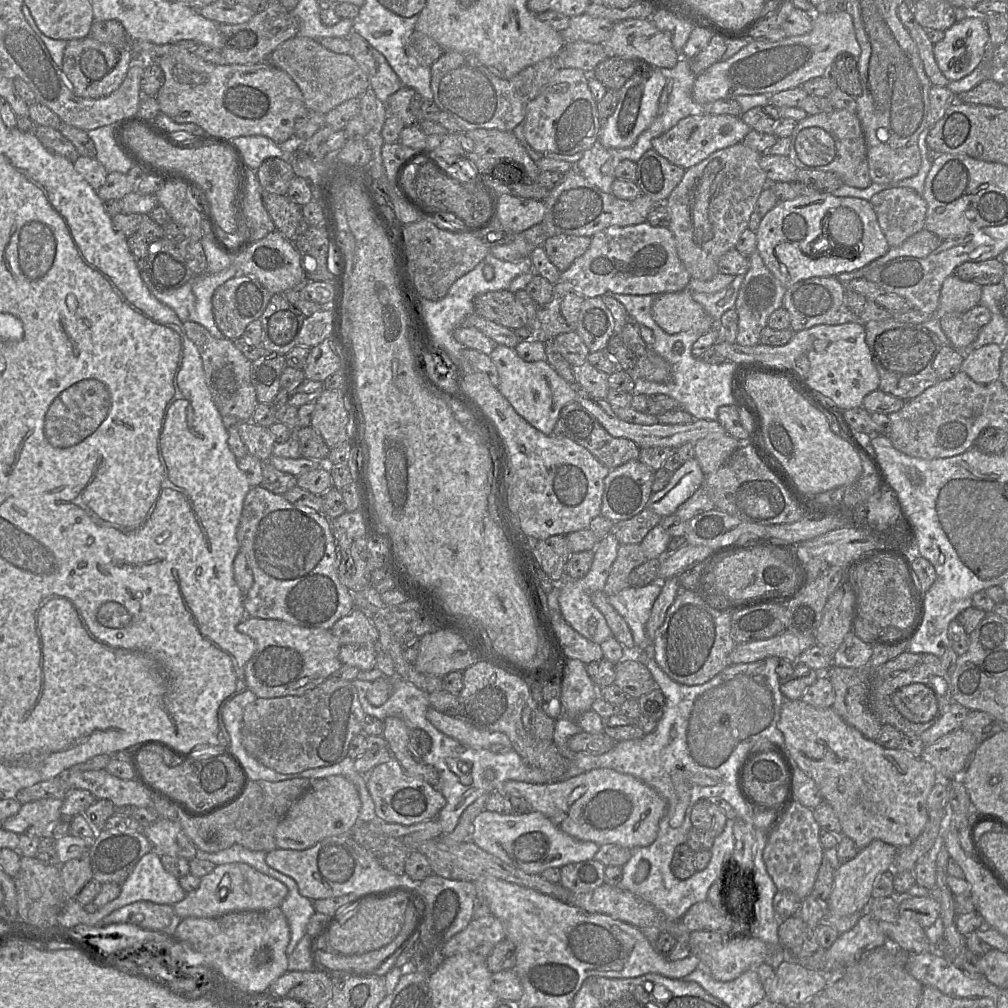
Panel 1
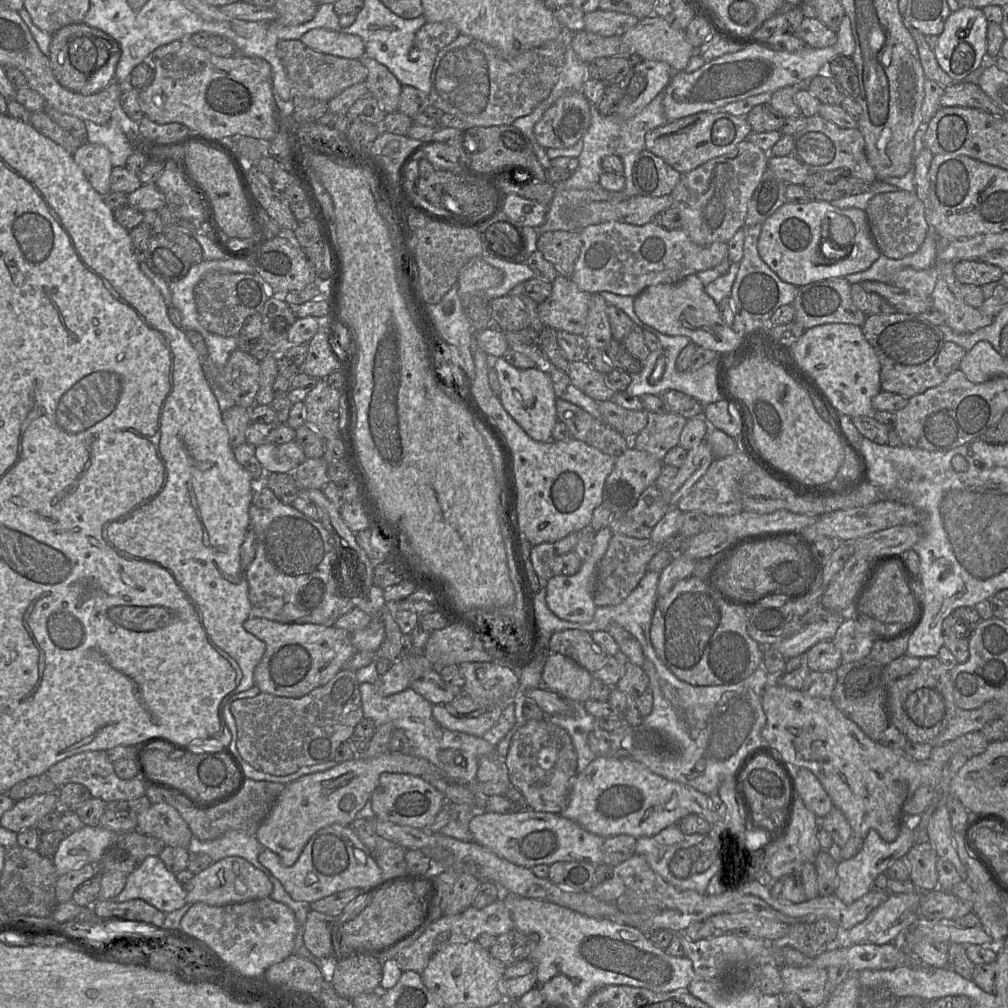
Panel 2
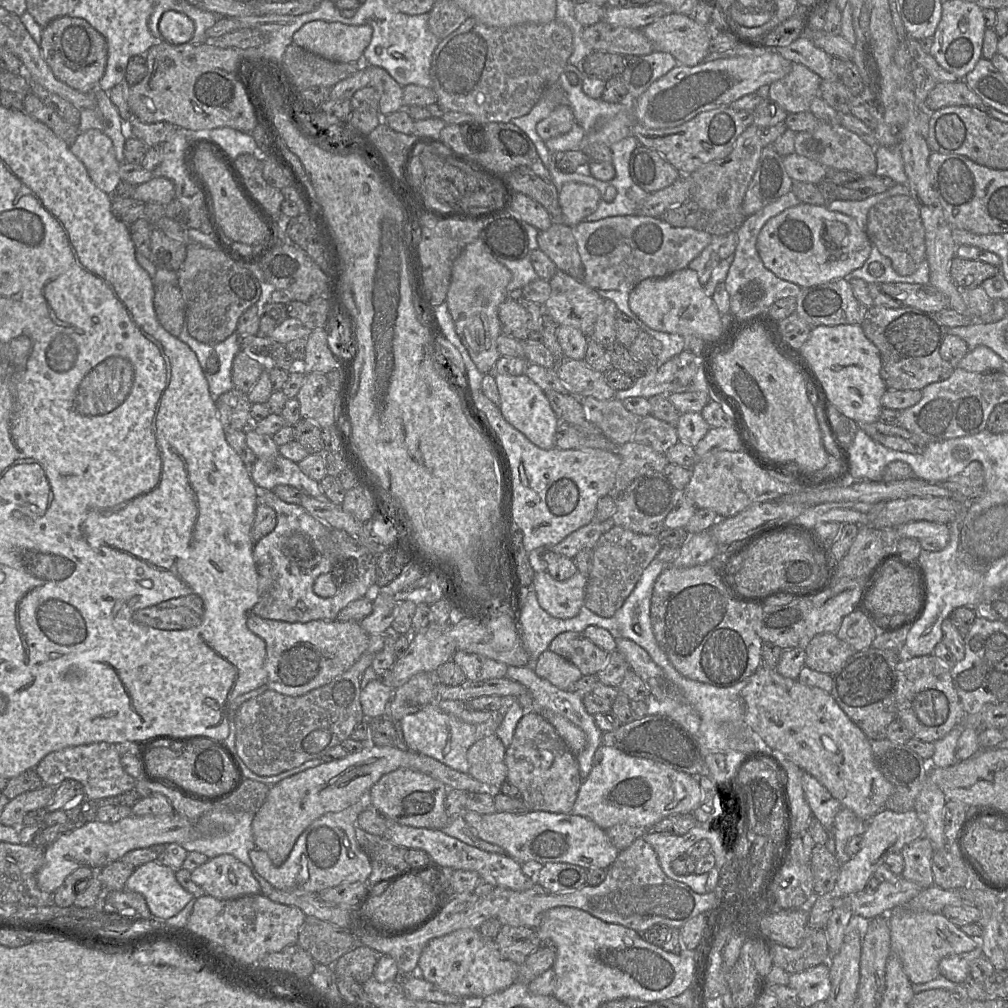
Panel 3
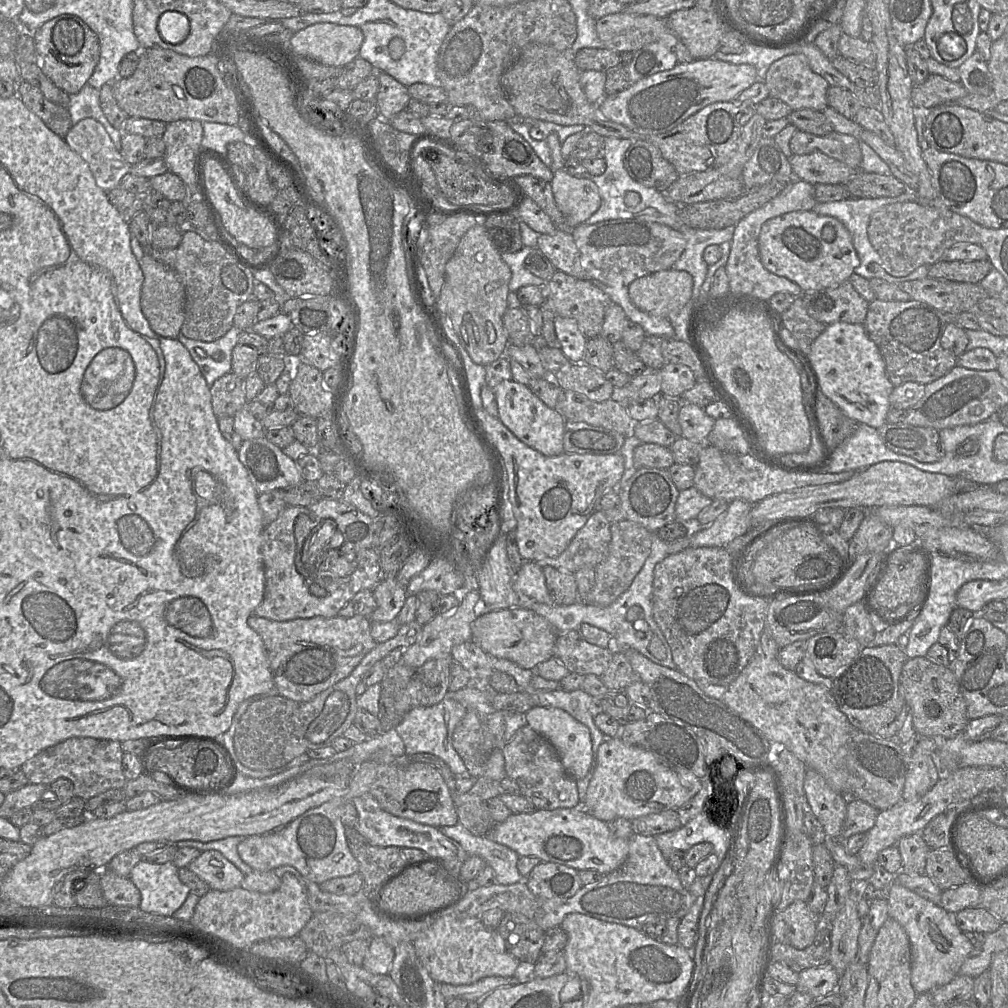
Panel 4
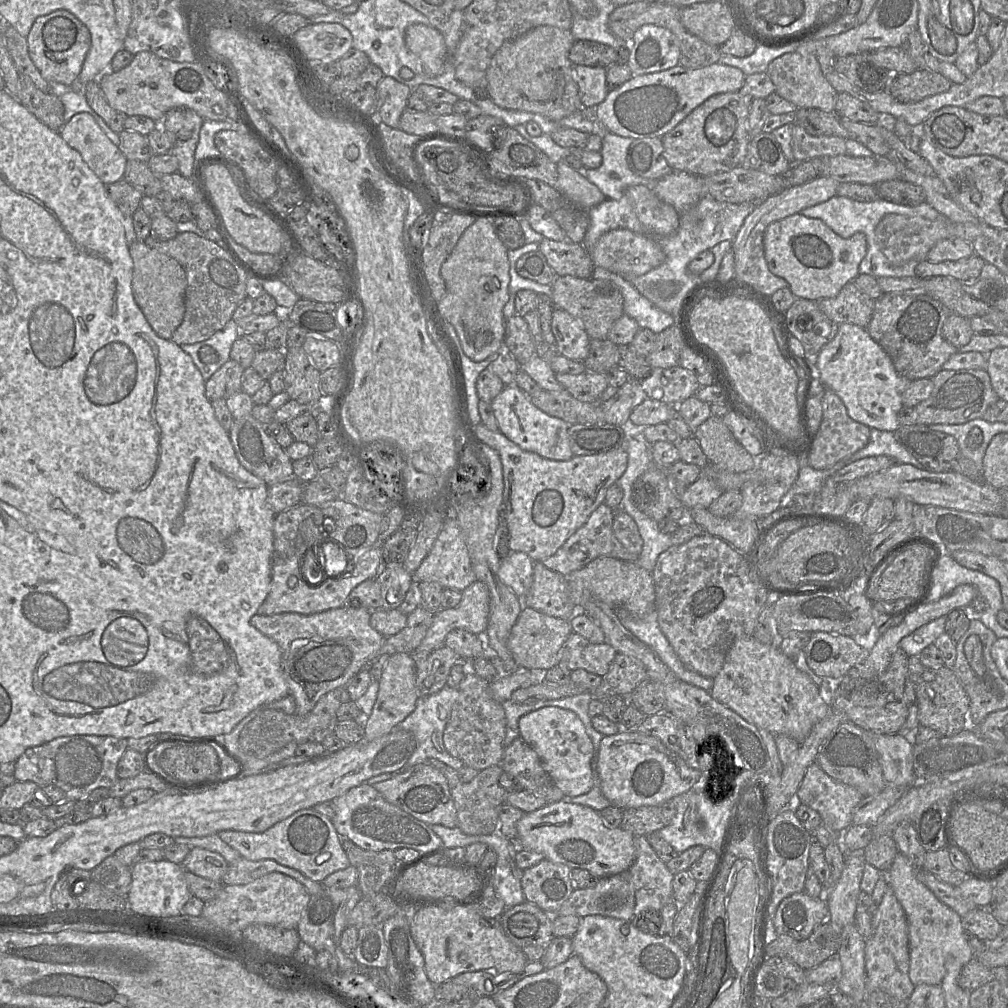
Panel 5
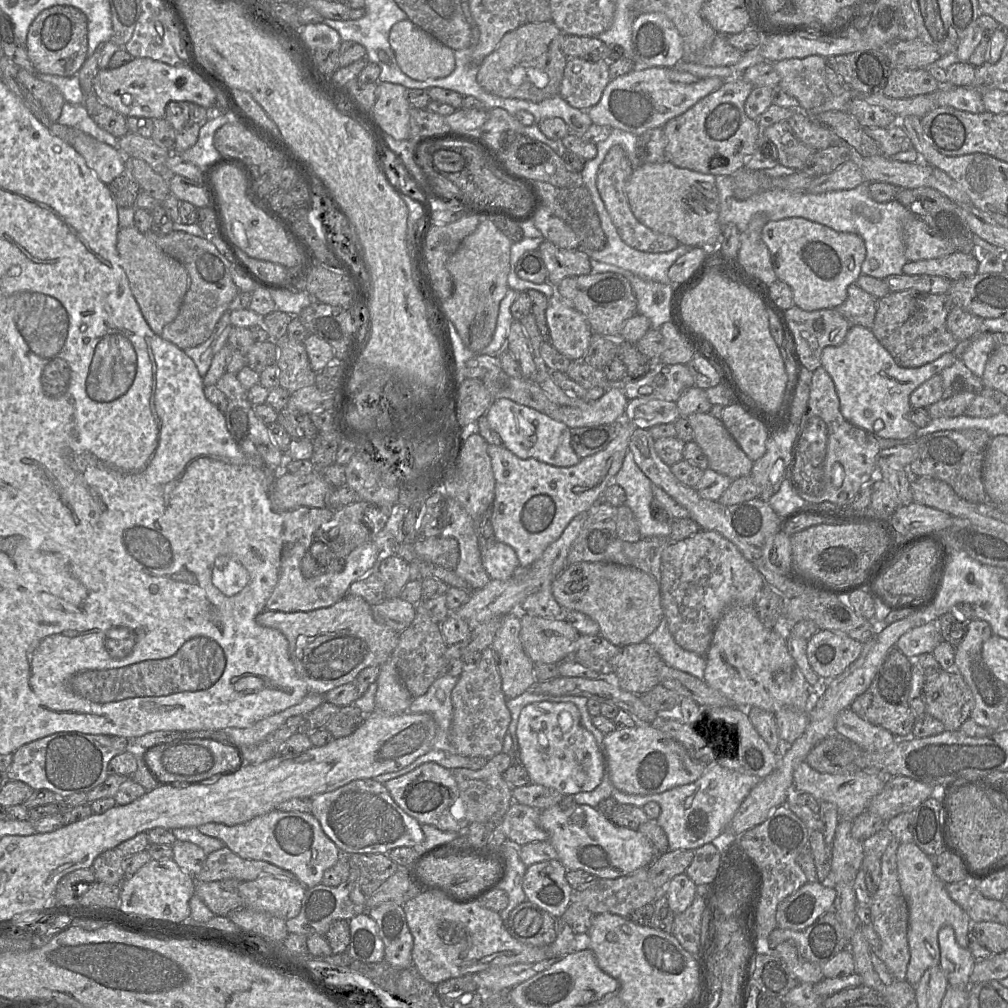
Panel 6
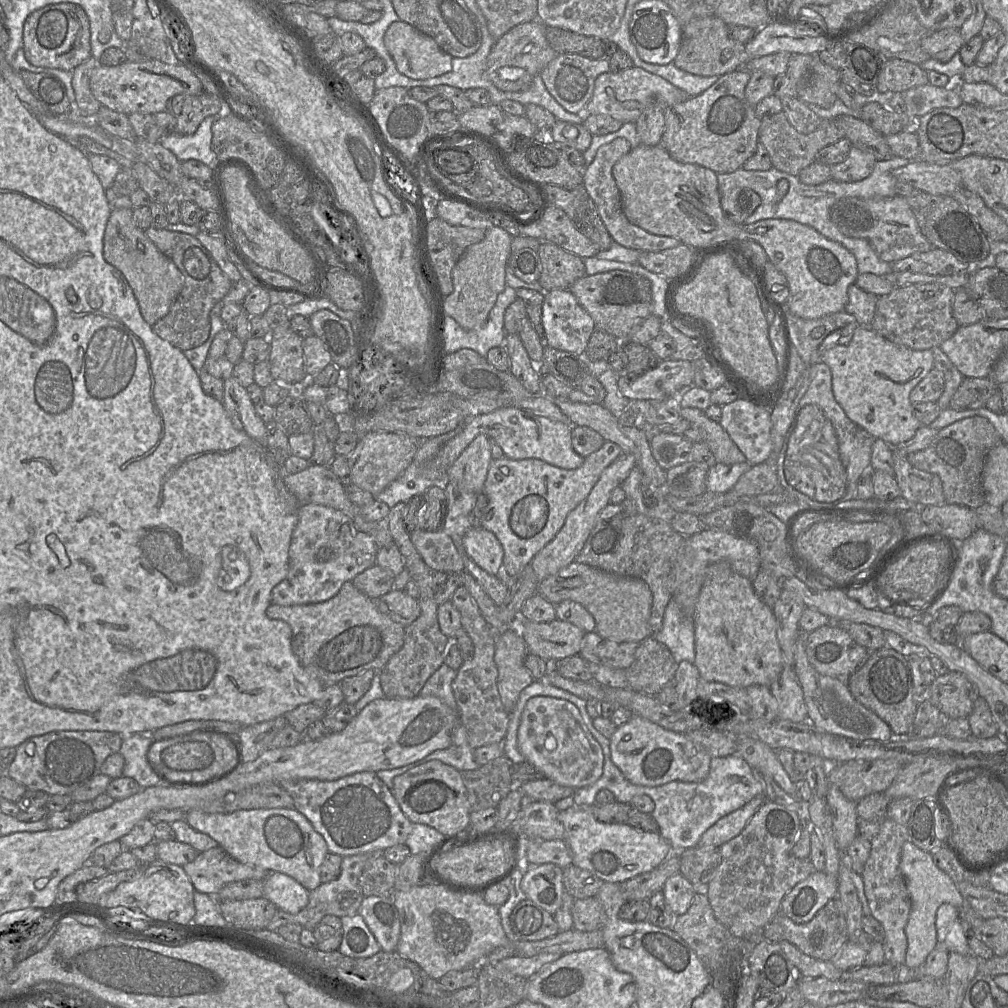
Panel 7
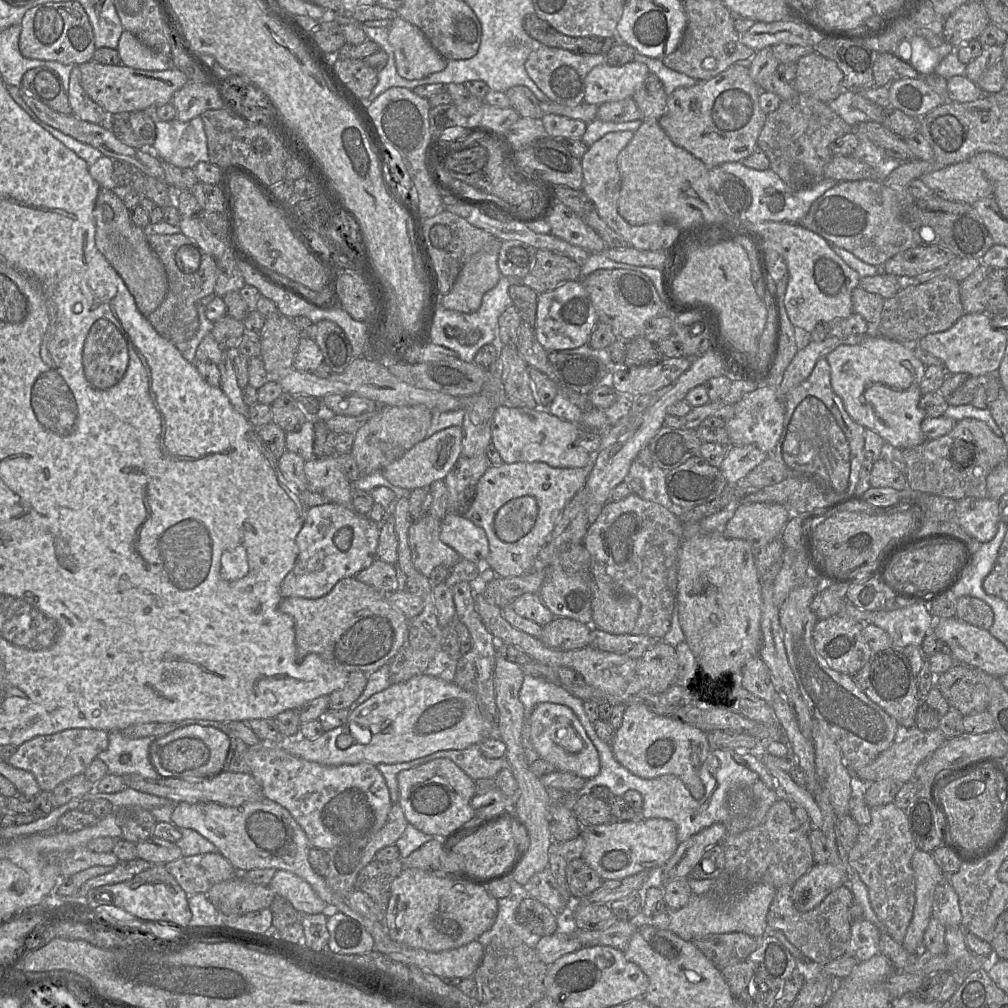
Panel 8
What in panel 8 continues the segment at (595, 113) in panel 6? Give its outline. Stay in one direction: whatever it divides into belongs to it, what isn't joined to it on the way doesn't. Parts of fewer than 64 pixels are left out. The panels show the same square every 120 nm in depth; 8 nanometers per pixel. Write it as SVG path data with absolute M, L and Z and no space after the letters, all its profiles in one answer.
M636 60L622 66L597 65L585 78L584 102L599 106L633 97L649 74L649 68Z

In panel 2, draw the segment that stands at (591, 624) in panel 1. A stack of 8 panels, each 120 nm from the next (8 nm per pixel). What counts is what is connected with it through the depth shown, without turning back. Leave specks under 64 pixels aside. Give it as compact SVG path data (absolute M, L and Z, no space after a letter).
M608 526L595 532L591 556L586 561L583 561L580 570L576 574L569 576L554 575L546 582L546 603L551 612L558 618L577 623L592 621L596 610L593 597L597 567L608 548L611 537L612 532Z

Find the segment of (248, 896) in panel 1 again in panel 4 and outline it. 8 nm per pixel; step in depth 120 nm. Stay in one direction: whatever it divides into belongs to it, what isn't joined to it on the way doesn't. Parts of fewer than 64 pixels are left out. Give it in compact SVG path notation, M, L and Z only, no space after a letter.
M217 850L202 851L200 855L189 863L187 868L205 881L210 889L227 891L241 886L244 874Z

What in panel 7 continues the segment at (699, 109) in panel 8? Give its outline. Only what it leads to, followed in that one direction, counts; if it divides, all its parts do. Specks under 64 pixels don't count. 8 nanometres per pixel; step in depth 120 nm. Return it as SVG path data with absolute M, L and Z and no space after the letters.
M749 71L726 73L697 96L688 98L665 111L665 129L661 145L678 162L697 164L717 174L729 173L755 153L761 119L745 98Z

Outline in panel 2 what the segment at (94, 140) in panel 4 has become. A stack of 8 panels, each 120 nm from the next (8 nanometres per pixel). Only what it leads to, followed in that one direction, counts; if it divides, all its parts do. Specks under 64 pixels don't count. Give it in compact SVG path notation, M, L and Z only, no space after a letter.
M83 143L73 154L73 159L94 190L100 195L106 195L111 191L110 175L113 166L110 152L105 146Z

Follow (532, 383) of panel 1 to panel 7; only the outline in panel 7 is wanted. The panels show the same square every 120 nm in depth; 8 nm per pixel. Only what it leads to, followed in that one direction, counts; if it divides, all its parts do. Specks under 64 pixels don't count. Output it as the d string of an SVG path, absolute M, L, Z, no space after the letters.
M504 406L487 414L467 418L462 431L444 444L437 455L423 465L421 476L430 480L446 480L446 473L454 461L479 434L493 439L502 449L504 457L508 459L535 458L559 468L576 469L582 465L585 458L573 449L571 431L570 423L536 415L514 406Z

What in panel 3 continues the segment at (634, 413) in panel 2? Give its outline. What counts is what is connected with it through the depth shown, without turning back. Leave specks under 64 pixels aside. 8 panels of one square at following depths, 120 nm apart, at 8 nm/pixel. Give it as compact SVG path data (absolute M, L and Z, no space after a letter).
M591 396L579 400L585 418L597 426L614 446L633 440L641 417L628 411L622 401L616 398L597 400Z

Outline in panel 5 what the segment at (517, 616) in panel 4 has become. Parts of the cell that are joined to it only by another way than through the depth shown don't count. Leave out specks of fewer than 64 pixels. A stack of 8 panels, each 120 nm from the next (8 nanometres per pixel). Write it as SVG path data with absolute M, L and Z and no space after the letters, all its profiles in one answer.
M523 606L511 629L507 646L519 668L546 671L559 663L561 649L571 633L572 629L567 619L550 616Z

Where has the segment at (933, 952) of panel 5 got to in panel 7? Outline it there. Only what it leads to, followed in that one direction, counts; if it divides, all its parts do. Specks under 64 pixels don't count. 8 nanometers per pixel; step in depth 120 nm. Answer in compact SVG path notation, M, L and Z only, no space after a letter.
M909 840L902 847L900 869L911 898L911 910L905 927L905 964L909 968L920 969L938 944L935 926L937 909L940 905L948 903L959 910L963 904L963 897L950 876L934 863L932 853L921 850Z

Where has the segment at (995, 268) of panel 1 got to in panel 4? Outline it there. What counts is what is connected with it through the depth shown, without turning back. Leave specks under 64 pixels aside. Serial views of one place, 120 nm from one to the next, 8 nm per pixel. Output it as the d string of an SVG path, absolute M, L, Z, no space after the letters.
M939 261L929 266L928 277L959 283L979 284L993 266L990 261Z

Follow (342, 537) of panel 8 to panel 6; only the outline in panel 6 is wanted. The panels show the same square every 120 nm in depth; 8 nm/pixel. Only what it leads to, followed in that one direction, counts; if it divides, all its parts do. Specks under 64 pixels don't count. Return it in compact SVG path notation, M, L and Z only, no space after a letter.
M301 506L292 510L283 512L283 547L281 552L281 568L279 580L266 602L266 609L272 611L296 612L296 611L311 611L318 608L324 608L334 605L336 602L344 598L348 592L350 585L375 570L381 557L386 553L382 544L379 541L371 541L356 547L346 558L345 565L342 570L312 572L309 569L311 561L310 556L305 563L307 572L302 572L302 560L313 543L318 542L321 538L331 541L339 529L339 525L335 520L335 511L330 507L315 508L309 506Z

